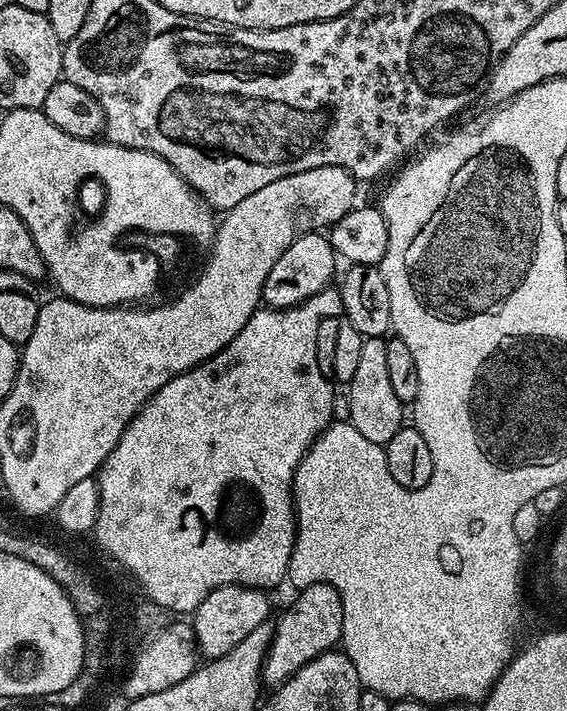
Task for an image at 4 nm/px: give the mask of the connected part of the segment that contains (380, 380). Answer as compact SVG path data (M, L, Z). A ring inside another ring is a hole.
M369 336L362 346L362 355L358 361L358 371L354 378L347 381L346 399L348 401L348 420L351 427L358 430L361 441L383 446L398 434L405 423L406 408L401 404L398 394L394 394L394 385L390 382L390 358L388 340L382 336Z

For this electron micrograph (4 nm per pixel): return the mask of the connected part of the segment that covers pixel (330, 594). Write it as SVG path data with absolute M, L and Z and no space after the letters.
M311 584L295 593L296 601L285 610L276 622L272 636L272 645L268 648L268 657L264 660L265 685L279 686L302 665L319 656L321 652L333 651L341 643L342 634L342 598L338 590L329 584Z

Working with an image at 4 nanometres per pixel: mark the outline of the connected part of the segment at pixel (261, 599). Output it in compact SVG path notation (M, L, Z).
M227 584L209 594L197 606L190 620L199 655L205 661L222 658L222 654L230 654L230 650L250 634L250 630L258 630L258 626L269 623L272 604L268 596L263 588L247 588L241 584Z

